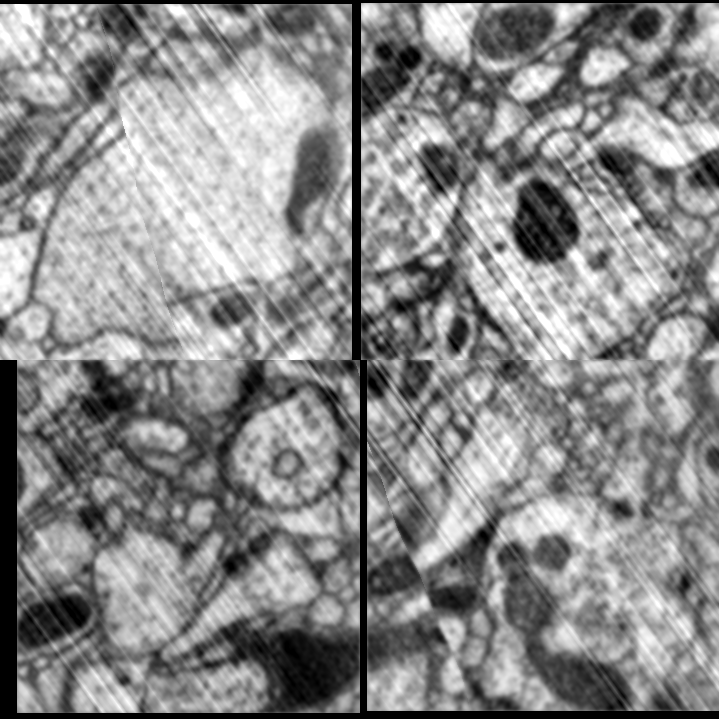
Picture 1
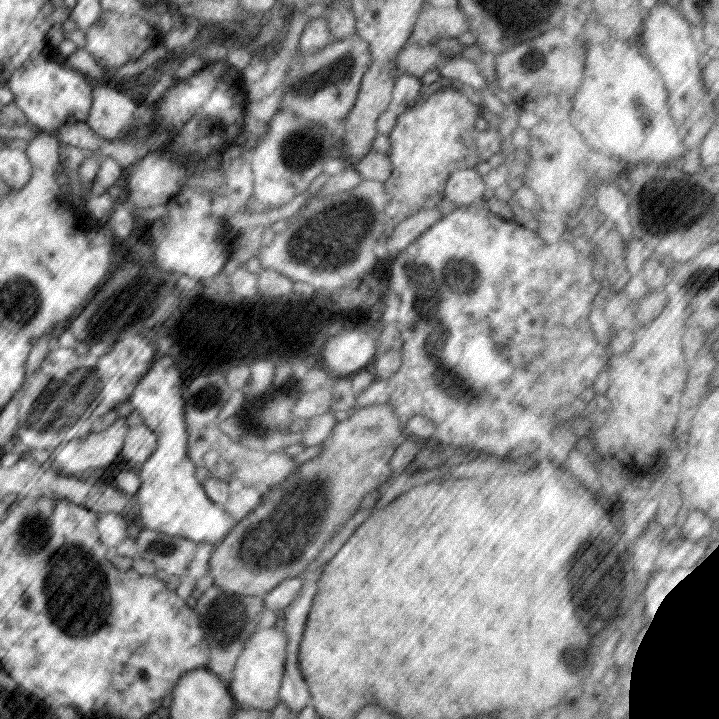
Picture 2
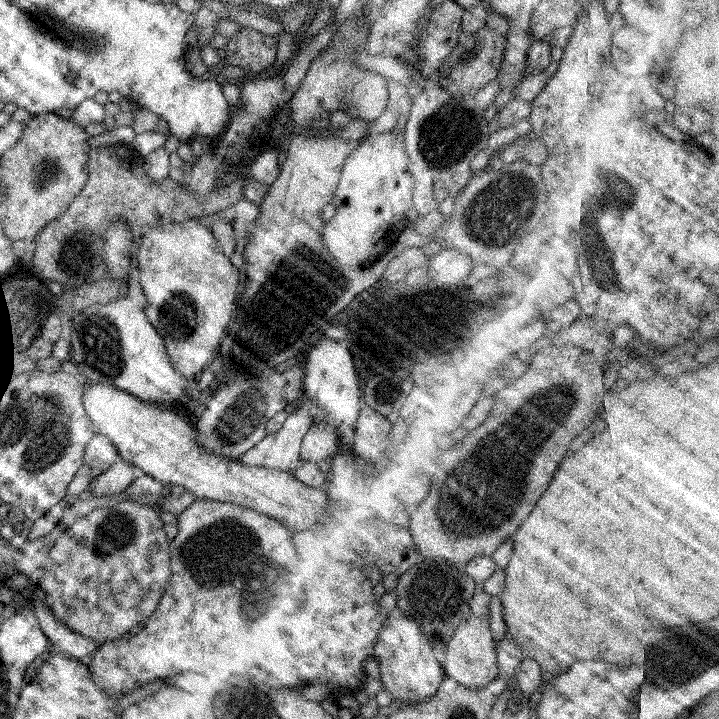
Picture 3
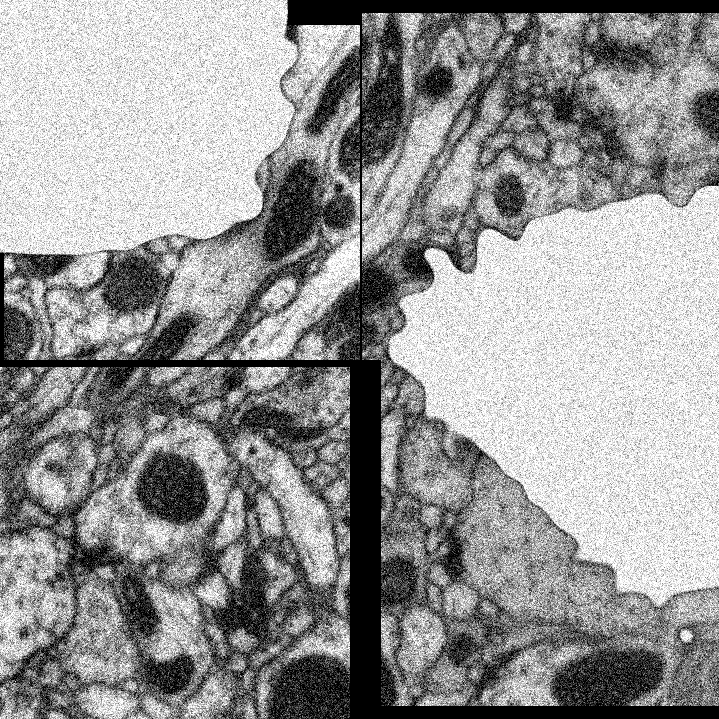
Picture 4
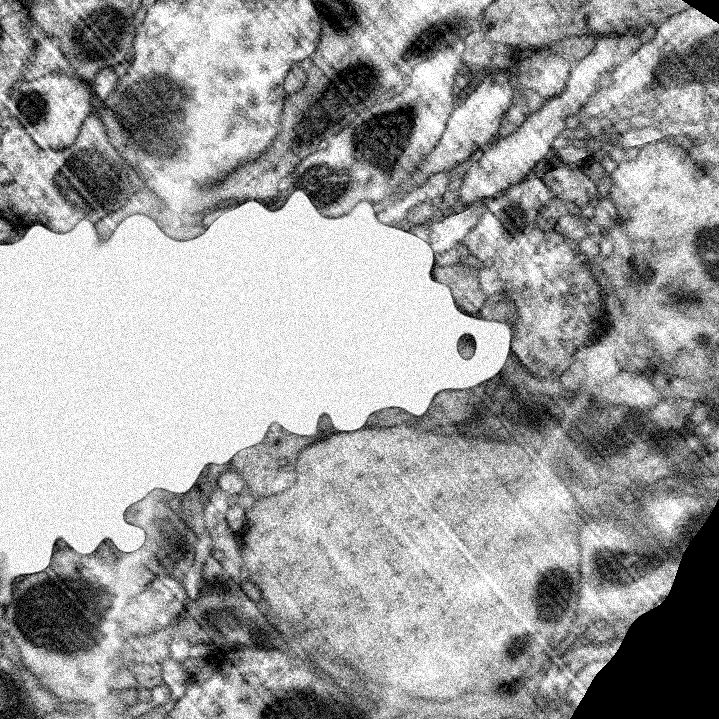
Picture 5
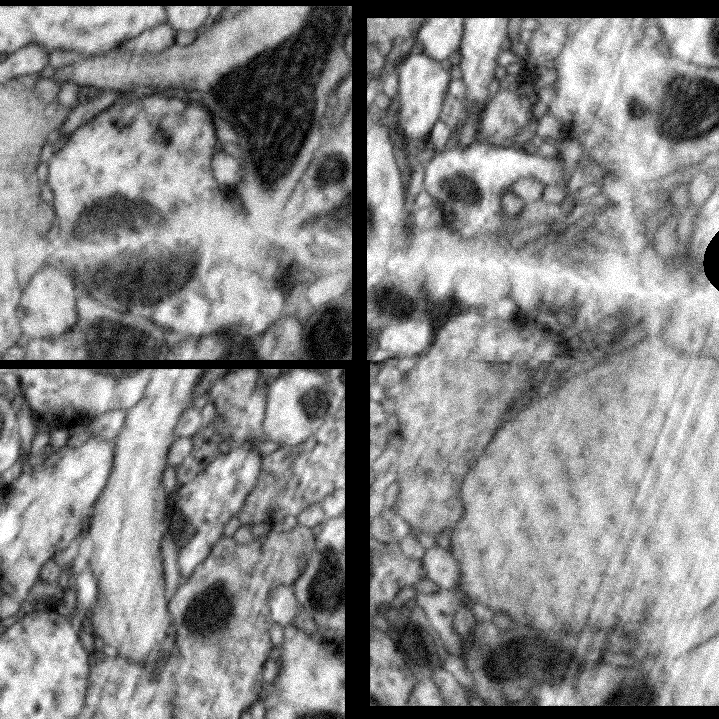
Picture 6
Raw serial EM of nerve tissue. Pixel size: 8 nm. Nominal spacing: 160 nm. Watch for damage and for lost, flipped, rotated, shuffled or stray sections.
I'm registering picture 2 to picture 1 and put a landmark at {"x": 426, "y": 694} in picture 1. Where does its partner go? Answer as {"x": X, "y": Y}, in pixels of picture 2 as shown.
{"x": 326, "y": 373}

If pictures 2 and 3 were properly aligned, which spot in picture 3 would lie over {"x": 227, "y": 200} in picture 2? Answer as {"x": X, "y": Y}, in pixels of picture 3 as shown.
{"x": 376, "y": 196}

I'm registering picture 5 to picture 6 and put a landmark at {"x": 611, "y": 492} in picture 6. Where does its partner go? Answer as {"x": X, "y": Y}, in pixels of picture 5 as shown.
{"x": 430, "y": 544}

